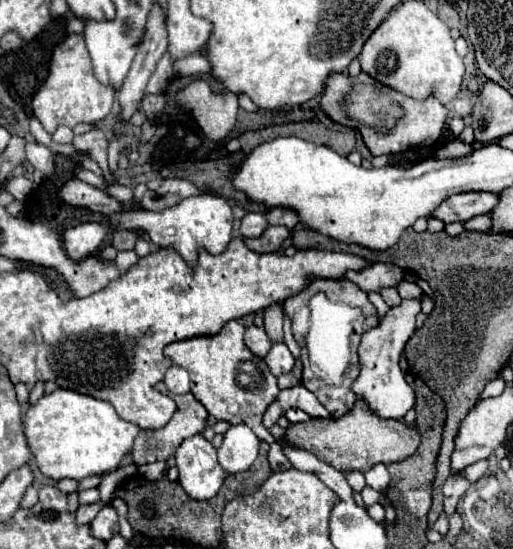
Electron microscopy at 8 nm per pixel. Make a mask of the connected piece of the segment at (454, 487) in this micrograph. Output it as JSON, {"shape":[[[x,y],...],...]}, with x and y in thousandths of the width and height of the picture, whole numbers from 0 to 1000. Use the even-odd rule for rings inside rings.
{"shape":[[[883,858],[883,862],[871,869],[871,876],[867,876],[867,883],[864,883],[867,934],[871,934],[871,938],[879,938],[879,934],[887,931],[895,909],[910,898],[914,883],[918,883],[918,880],[899,865],[899,858]]]}

